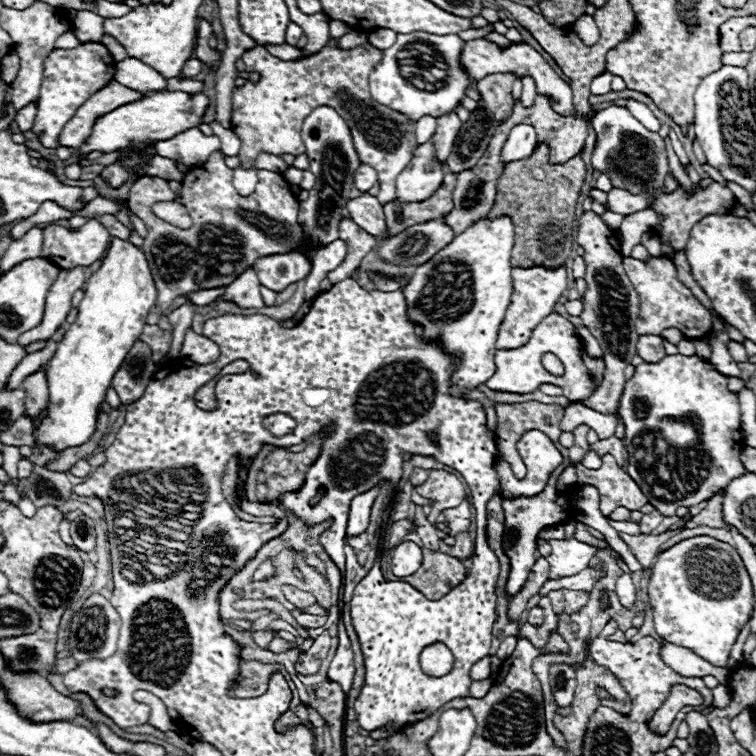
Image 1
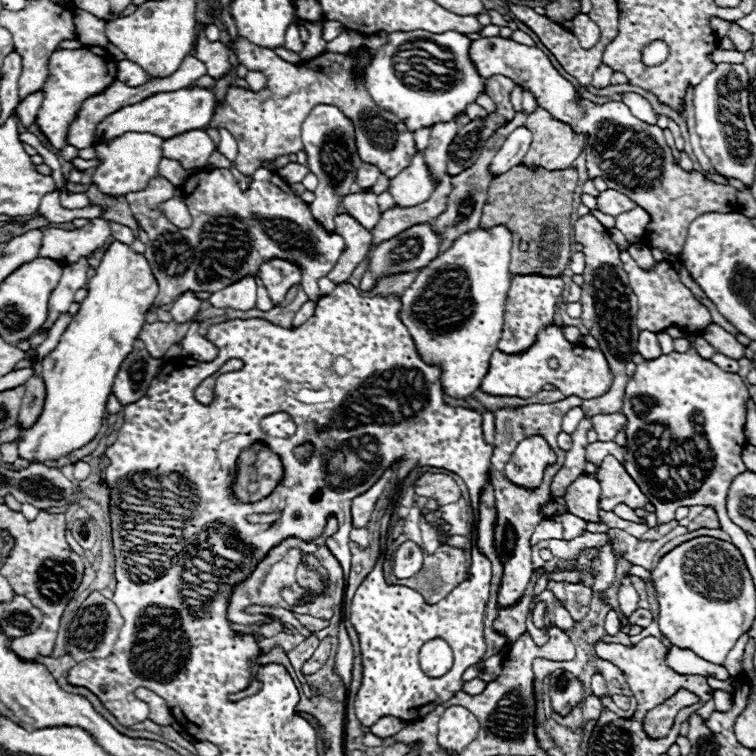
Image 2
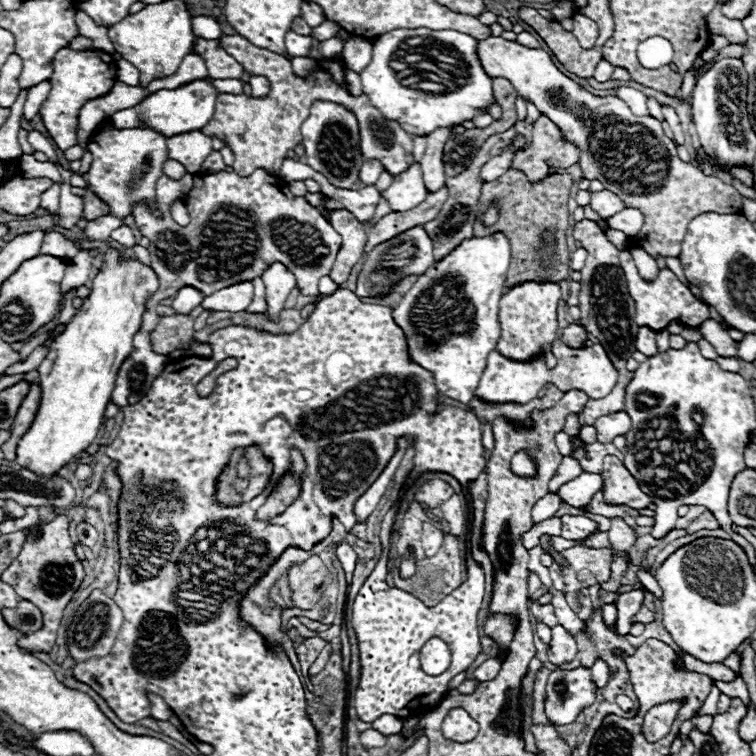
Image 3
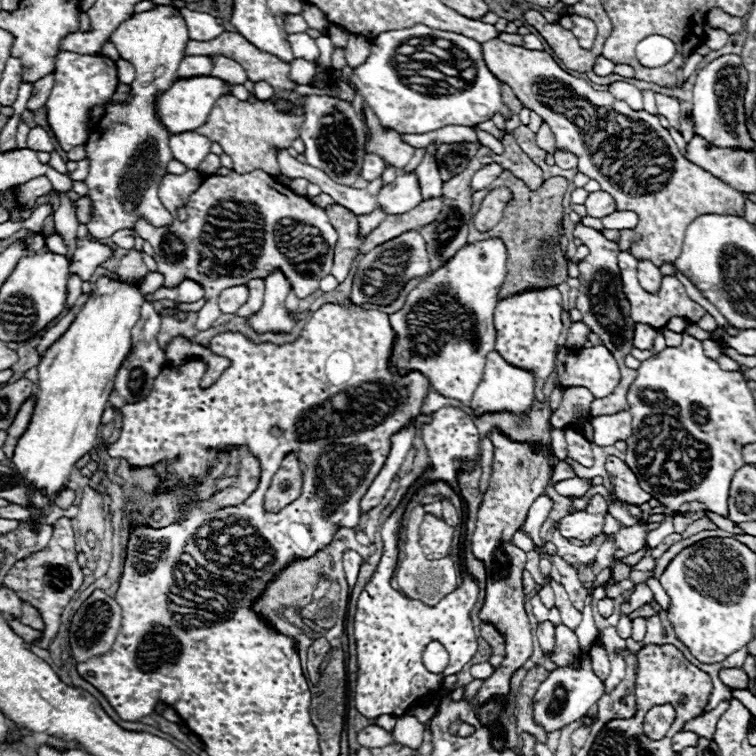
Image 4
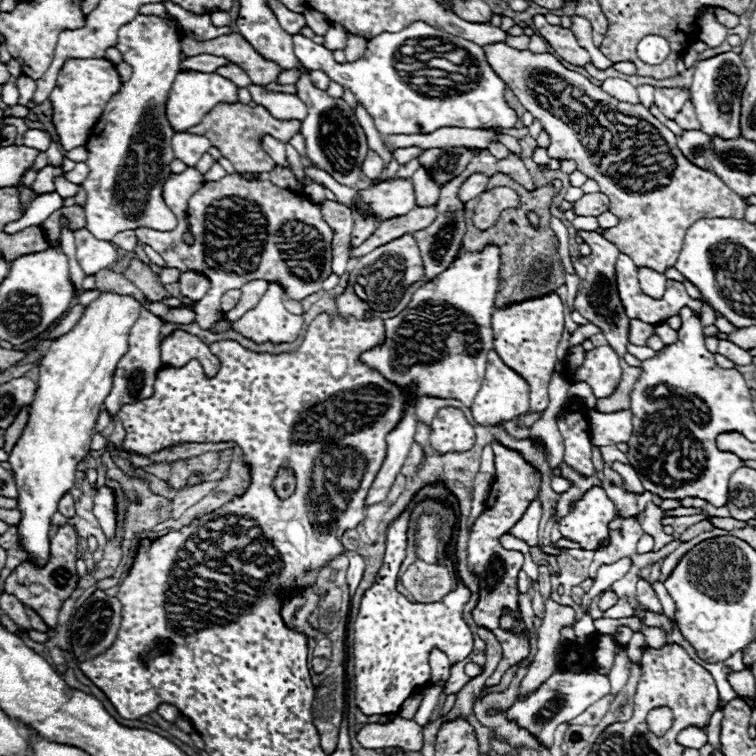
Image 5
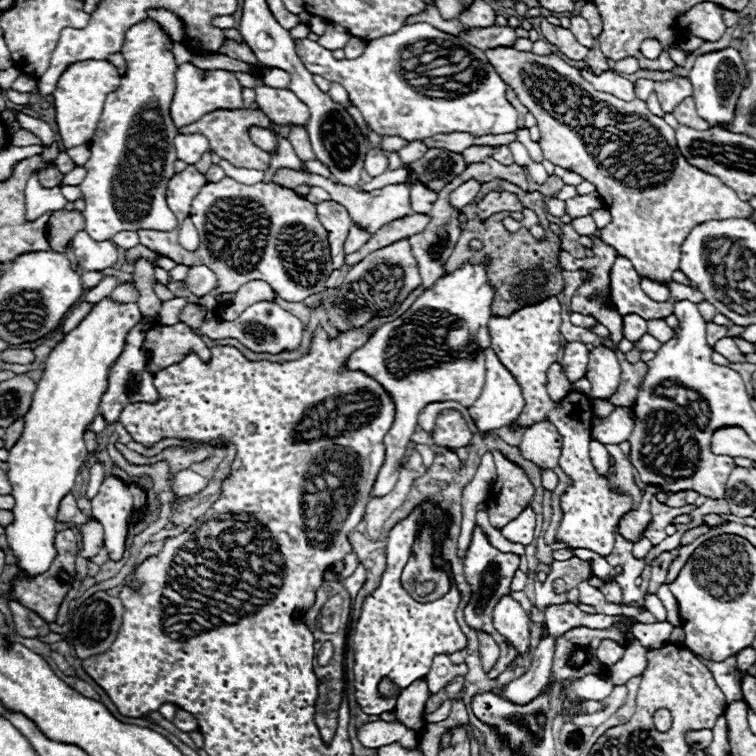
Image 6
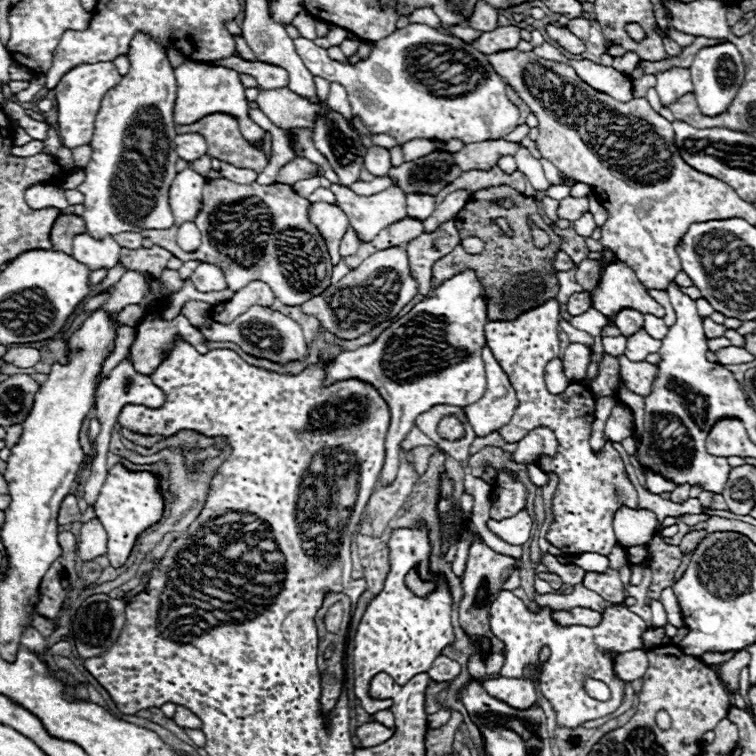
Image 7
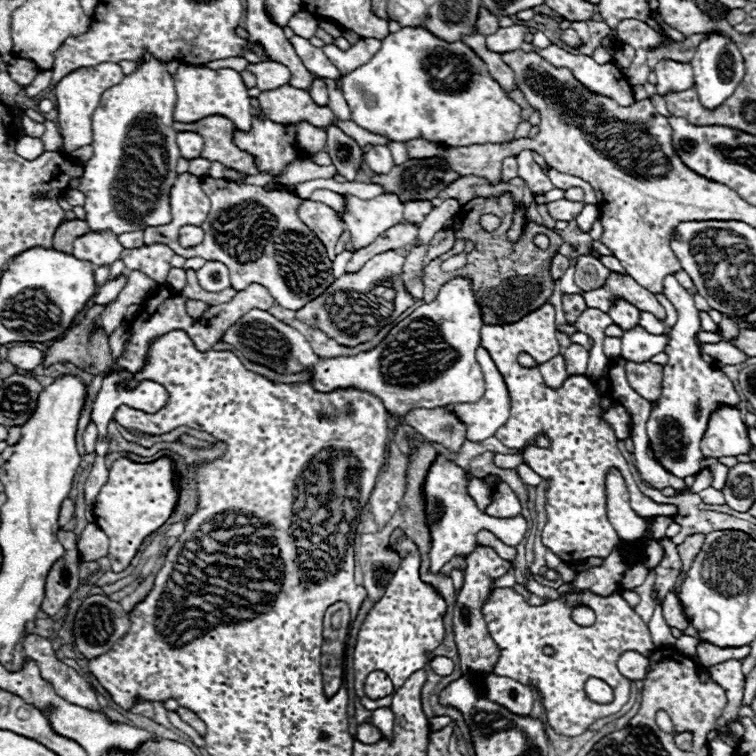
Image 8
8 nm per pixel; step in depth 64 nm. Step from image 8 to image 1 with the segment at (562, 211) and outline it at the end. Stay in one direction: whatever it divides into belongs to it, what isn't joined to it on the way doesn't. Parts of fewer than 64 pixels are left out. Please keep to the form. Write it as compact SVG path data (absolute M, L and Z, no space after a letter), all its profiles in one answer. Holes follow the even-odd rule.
M612 188L608 192L608 210L618 214L634 214L646 210L650 208L652 202L654 202L652 194L630 194L628 190L622 188Z

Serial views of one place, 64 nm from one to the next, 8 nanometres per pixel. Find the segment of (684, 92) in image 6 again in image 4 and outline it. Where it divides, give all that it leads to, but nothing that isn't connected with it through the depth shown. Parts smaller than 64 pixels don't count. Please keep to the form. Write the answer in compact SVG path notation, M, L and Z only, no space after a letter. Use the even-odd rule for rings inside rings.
M656 94L656 104L658 104L658 112L670 122L670 126L680 132L680 106L678 106L678 100Z

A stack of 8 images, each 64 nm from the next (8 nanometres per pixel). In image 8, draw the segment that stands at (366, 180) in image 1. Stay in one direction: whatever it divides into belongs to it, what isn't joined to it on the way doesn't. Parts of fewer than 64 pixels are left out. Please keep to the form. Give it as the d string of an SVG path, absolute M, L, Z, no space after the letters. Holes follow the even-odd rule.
M372 146L366 156L364 156L364 162L366 166L374 172L374 174L384 174L384 172L390 172L392 166L394 166L394 160L392 160L392 154L386 146Z

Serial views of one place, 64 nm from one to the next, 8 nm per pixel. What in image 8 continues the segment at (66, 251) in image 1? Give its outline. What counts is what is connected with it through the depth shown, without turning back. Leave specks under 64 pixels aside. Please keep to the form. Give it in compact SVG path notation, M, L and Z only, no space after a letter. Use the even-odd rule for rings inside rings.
M144 52L144 60L136 62L136 70L116 88L104 92L92 120L94 154L84 164L84 178L78 186L86 196L86 222L92 232L136 232L172 220L168 198L180 158L172 128L174 102L174 78L150 52Z

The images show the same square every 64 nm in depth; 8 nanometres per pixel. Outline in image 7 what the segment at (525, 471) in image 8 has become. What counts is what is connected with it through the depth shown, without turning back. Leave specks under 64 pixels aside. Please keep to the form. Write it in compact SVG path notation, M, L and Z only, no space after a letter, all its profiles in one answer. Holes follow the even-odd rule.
M528 464L527 470L530 476L531 481L539 486L546 486L550 480L550 476L543 472L537 465L535 464Z

